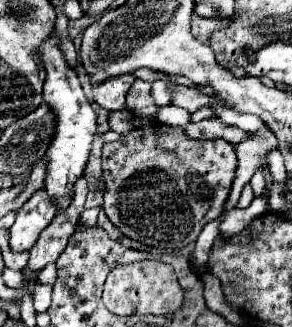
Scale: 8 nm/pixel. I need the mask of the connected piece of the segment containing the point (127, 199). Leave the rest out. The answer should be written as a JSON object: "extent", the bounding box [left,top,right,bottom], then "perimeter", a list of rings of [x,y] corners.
{"extent":[101,126,237,250],"perimeter":[[[147,126],[145,132],[131,130],[123,134],[123,140],[105,144],[101,150],[103,162],[103,210],[107,218],[129,238],[155,246],[161,250],[181,250],[193,244],[207,222],[217,218],[223,210],[227,194],[231,190],[231,182],[237,168],[237,156],[233,144],[227,140],[193,140],[179,126],[169,126],[161,130],[161,126]]]}

